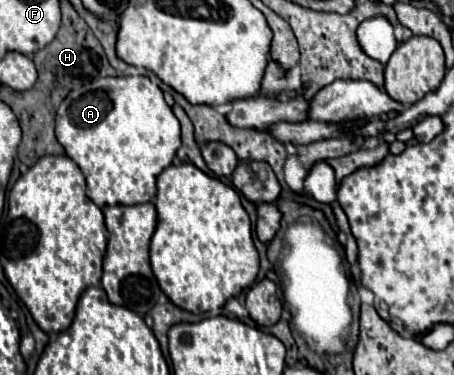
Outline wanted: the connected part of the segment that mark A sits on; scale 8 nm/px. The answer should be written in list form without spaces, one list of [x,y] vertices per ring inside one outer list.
[[[147,76],[97,78],[89,84],[73,88],[57,108],[55,134],[65,154],[81,168],[87,180],[87,196],[99,206],[143,204],[157,194],[157,176],[171,164],[181,146],[181,128],[173,110],[167,106],[163,92]]]

